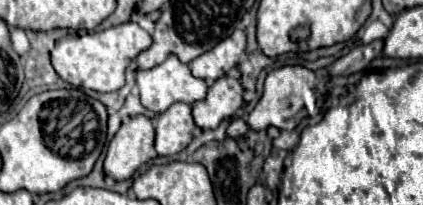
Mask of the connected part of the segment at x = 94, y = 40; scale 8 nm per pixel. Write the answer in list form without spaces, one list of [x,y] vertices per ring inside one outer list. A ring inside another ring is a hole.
[[[134,21],[120,23],[106,31],[96,31],[92,35],[70,33],[56,41],[56,47],[52,51],[52,65],[56,73],[72,87],[94,89],[100,93],[118,91],[124,85],[124,71],[130,65],[130,61],[136,59],[136,55],[148,49],[150,45],[152,45],[152,37]]]

